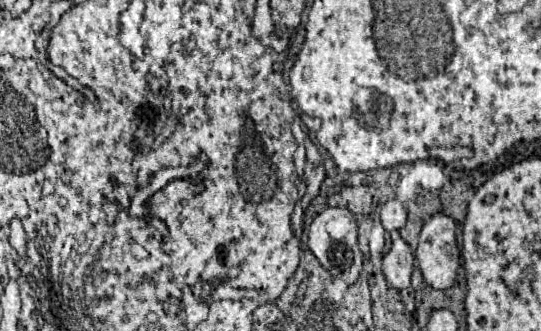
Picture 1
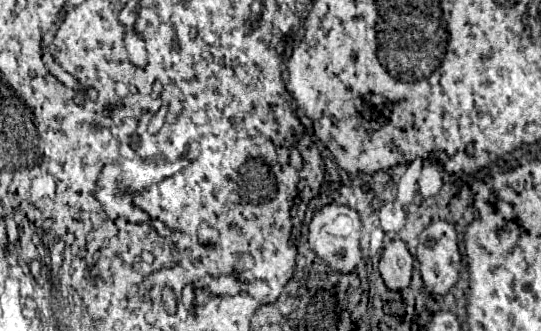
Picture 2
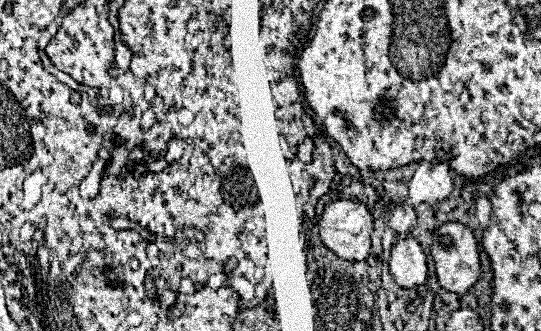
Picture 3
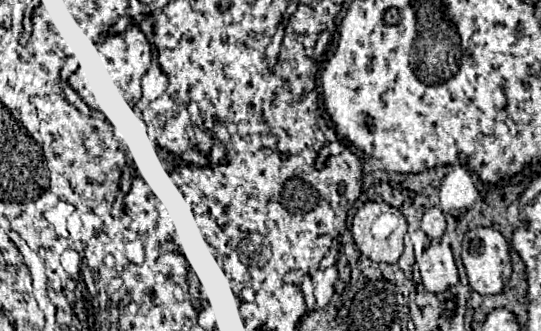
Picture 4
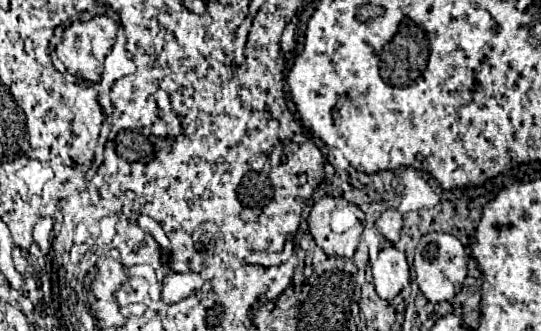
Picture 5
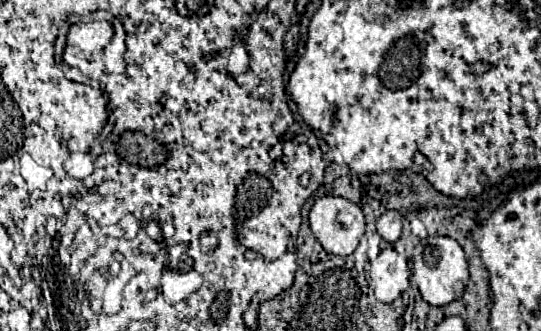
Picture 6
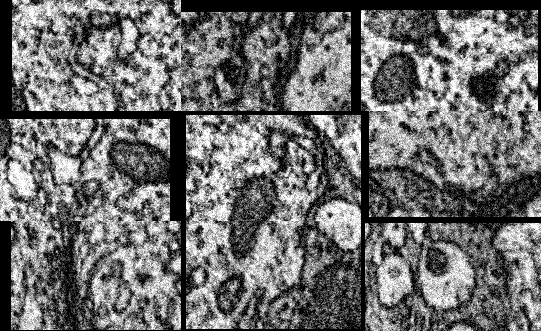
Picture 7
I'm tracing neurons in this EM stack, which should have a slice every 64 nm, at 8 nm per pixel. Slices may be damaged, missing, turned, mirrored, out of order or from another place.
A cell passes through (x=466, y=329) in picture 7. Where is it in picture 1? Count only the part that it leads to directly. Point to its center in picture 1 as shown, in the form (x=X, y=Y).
(x=443, y=325)

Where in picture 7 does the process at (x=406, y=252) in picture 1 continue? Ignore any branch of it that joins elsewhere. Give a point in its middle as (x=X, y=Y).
(x=395, y=280)

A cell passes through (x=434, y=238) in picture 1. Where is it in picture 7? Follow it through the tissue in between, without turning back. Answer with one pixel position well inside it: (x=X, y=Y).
(x=445, y=278)

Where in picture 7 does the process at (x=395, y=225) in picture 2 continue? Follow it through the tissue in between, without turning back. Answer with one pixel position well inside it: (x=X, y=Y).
(x=394, y=231)

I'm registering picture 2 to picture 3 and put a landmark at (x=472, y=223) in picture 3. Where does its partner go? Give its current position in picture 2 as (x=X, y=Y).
(x=458, y=226)

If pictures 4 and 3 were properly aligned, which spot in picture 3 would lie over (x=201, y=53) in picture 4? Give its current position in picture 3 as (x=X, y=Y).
(x=160, y=39)

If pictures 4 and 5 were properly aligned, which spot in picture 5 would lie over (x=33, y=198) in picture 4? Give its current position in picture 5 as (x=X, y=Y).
(x=14, y=161)

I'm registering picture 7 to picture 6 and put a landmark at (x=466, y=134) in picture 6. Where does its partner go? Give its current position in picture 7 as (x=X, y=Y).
(x=474, y=130)

